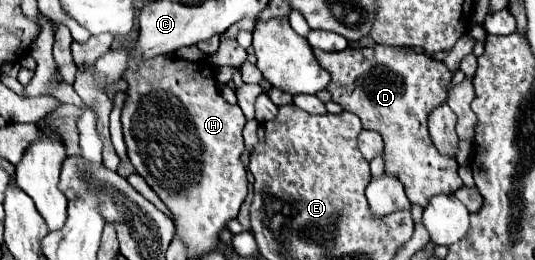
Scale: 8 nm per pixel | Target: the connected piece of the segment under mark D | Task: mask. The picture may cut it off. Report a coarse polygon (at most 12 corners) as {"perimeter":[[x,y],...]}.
{"perimeter":[[409,47],[313,49],[333,101],[381,133],[411,203],[463,187],[427,129],[441,61]]}

